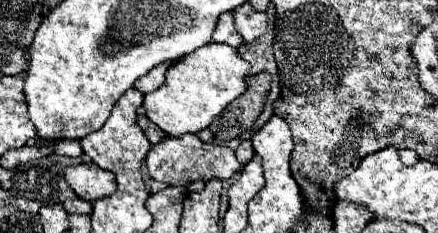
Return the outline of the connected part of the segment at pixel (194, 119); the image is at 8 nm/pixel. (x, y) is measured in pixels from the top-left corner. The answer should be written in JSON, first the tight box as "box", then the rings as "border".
{"box":[144,43,250,137],"border":[[[208,43],[172,63],[172,67],[166,71],[164,85],[144,95],[146,117],[170,137],[198,133],[206,129],[226,109],[226,105],[246,91],[248,71],[250,63],[244,61],[234,47]]]}

